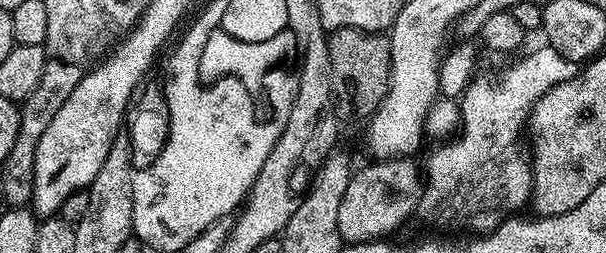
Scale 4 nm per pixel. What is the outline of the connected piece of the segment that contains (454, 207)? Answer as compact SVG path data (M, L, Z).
M541 46L533 50L529 56L521 55L520 61L517 64L512 64L509 68L504 68L496 77L492 76L480 76L481 74L473 75L472 83L469 84L465 90L463 96L459 97L458 103L460 105L460 118L461 125L458 129L458 134L453 135L451 138L443 141L444 148L436 148L428 156L428 172L426 168L426 183L422 188L422 208L423 211L428 211L428 216L432 220L441 220L444 224L457 224L460 228L469 228L469 233L472 234L487 234L492 229L499 226L503 220L506 219L506 214L516 214L520 207L524 203L529 203L532 200L532 190L534 187L534 177L532 174L532 161L526 155L523 156L524 148L520 145L520 131L525 131L526 125L529 123L532 111L535 106L544 95L551 90L554 86L558 86L562 82L566 82L570 78L574 78L578 71L578 64L575 60L567 60L562 58L562 54L558 54L558 50L549 48L547 46Z

